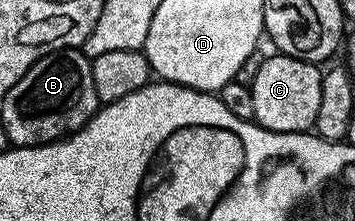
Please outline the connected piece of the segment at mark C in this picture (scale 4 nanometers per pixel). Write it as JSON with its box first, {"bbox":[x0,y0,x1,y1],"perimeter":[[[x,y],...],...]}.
{"bbox":[251,52,323,134],"perimeter":[[[281,52],[263,60],[251,83],[254,121],[266,130],[281,134],[300,134],[314,130],[316,112],[320,112],[320,84],[323,71],[315,63],[305,62]]]}

